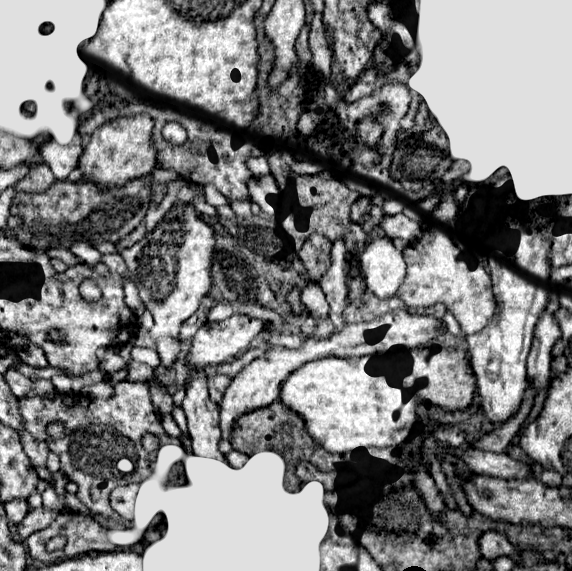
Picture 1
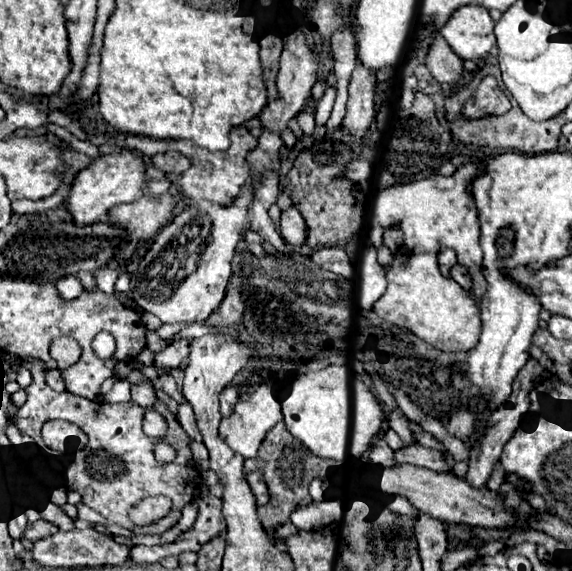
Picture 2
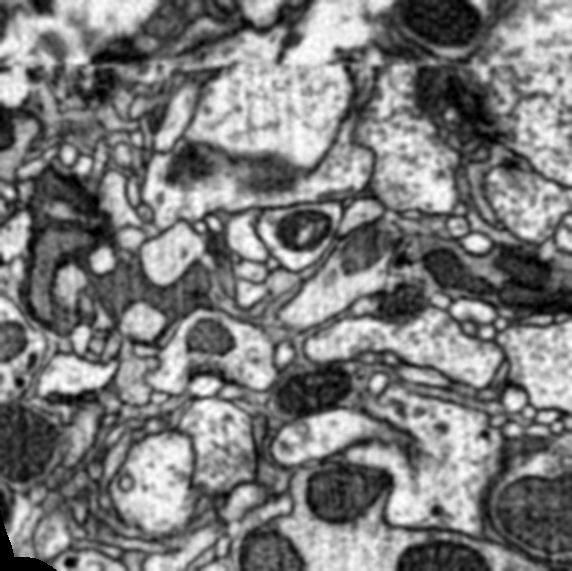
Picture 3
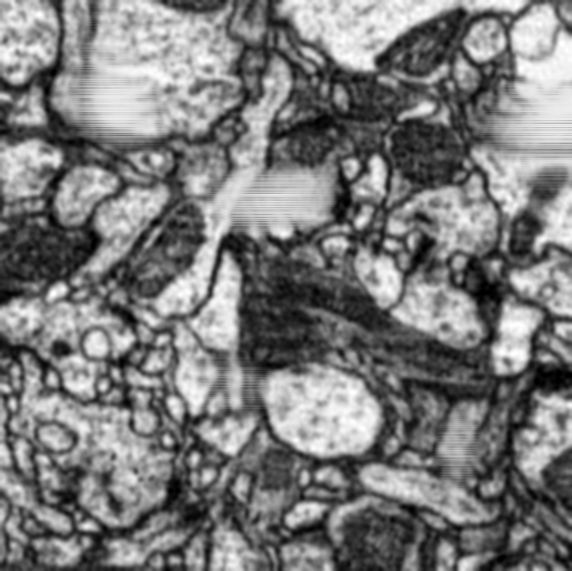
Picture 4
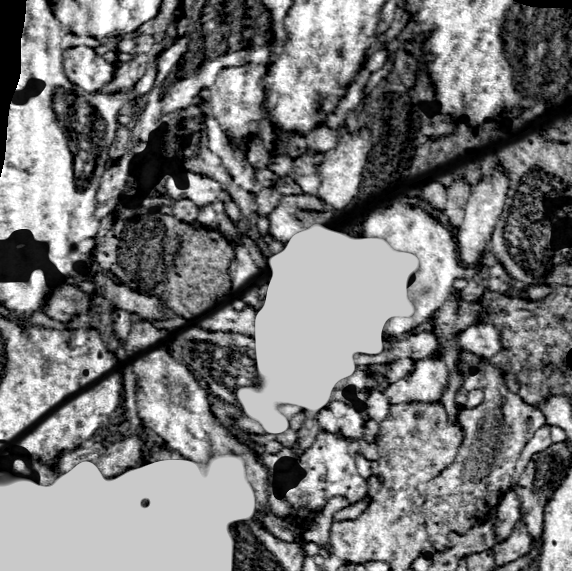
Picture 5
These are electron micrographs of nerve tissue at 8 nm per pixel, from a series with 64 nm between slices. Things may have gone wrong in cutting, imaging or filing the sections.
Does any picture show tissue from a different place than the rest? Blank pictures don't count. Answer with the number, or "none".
3

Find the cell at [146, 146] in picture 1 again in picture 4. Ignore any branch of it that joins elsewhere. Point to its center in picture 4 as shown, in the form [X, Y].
[82, 188]

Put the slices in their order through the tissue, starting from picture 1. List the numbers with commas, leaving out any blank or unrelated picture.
1, 2, 4, 5

